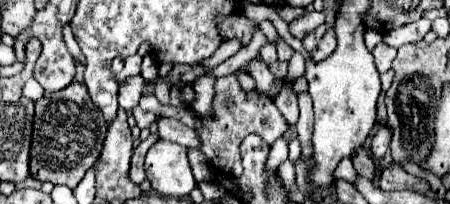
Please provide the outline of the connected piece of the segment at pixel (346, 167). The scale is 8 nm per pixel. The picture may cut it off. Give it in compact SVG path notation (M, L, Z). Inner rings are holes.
M341 160L341 166L339 166L339 170L335 172L335 176L337 176L337 178L341 176L341 178L345 178L345 180L349 180L349 182L355 182L355 180L359 178L359 174L355 172L351 160Z

